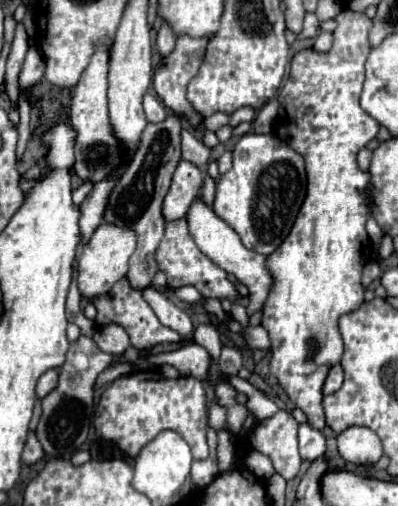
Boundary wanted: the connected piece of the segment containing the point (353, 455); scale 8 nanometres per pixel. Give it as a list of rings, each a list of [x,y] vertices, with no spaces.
[[[348,427],[338,435],[338,451],[346,461],[366,465],[376,463],[382,457],[382,443],[368,427]]]

